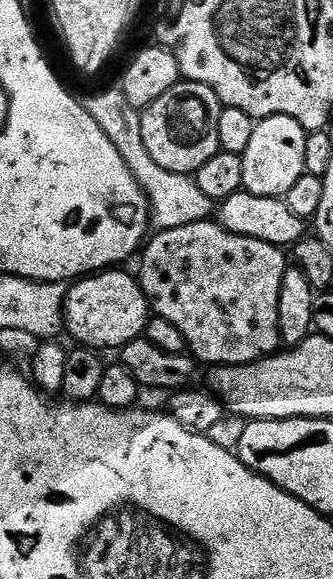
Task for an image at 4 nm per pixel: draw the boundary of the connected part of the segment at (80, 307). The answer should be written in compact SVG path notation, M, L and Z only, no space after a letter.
M109 268L99 274L73 281L68 286L68 295L64 301L64 328L67 337L72 337L73 343L97 352L104 350L119 351L120 347L130 344L130 340L141 337L148 327L150 307L142 292L139 281L127 274L124 268Z

